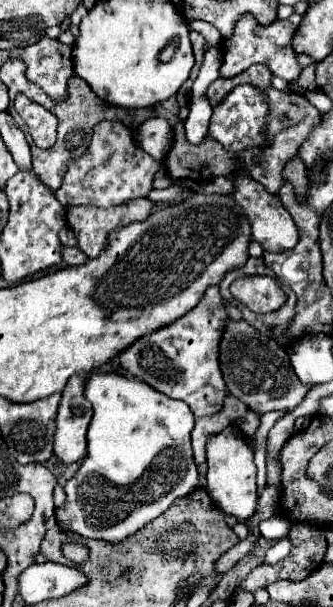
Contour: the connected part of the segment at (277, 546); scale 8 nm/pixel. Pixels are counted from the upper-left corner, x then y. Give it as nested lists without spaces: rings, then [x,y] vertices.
[[[288,537],[278,540],[267,552],[265,556],[265,563],[274,565],[281,561],[290,553],[291,542]]]

